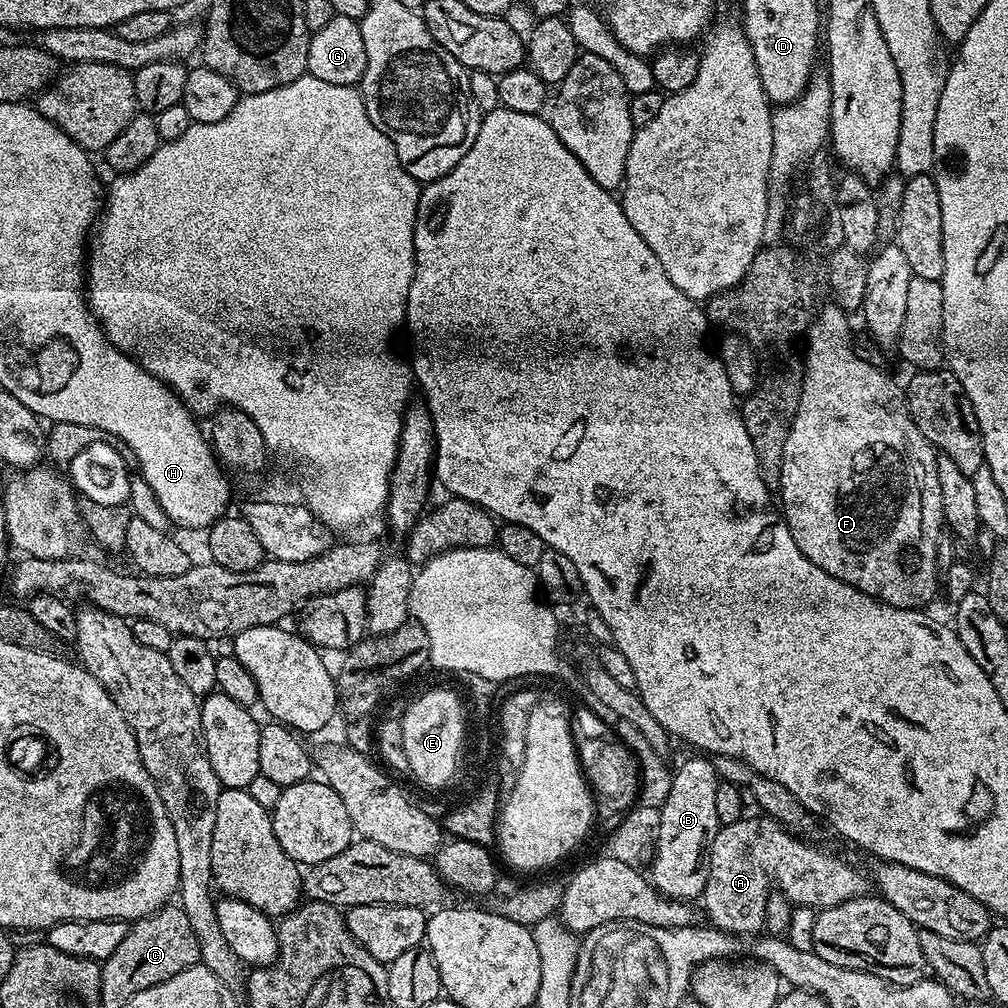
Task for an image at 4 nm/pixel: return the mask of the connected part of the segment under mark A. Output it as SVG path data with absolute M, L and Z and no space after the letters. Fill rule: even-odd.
M752 814L738 822L723 825L714 838L714 846L710 846L708 881L702 897L712 919L709 920L711 927L740 938L763 933L772 879L776 879L775 887L793 905L817 910L838 906L838 902L846 902L869 891L868 876L864 877L842 857L806 841L769 815Z

